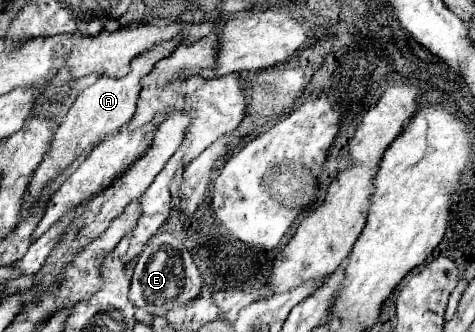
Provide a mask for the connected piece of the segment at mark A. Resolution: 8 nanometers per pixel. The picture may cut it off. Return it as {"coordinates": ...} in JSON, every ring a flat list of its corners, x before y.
{"coordinates":[[174,40,172,42,162,42,156,48,152,48,150,52,134,58,132,64,130,64,132,70,124,78,102,76,90,88,86,88,82,94,78,94,76,102,72,104,68,114,62,118,62,124,54,134,50,150,46,152,44,160,40,162,40,166,36,168,36,172,34,172,34,176,28,184,28,194,34,200,44,198,44,190,54,180,54,176,58,176,60,172,66,172,74,162,82,160,94,148,94,144,100,144,100,140,106,140,108,134,116,134,124,124,128,124,132,120,134,110,136,110,136,102,138,102,138,94,140,94,140,88,142,88,140,80,152,72,154,64,158,60,168,58,174,48,176,48]]}

